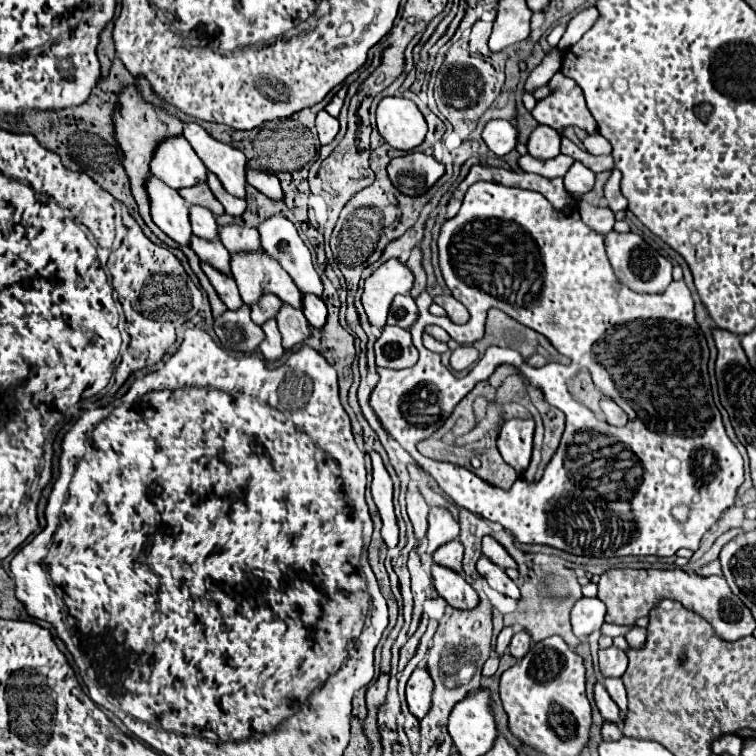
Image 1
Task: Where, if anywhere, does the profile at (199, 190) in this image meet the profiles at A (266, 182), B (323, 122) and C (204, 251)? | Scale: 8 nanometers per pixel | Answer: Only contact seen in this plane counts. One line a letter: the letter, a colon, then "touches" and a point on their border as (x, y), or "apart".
A: apart
B: apart
C: apart

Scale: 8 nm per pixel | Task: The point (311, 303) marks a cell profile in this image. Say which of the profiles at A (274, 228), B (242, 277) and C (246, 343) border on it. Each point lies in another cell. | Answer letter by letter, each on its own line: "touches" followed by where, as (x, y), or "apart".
A: touches (312, 294)
B: touches (302, 302)
C: apart

